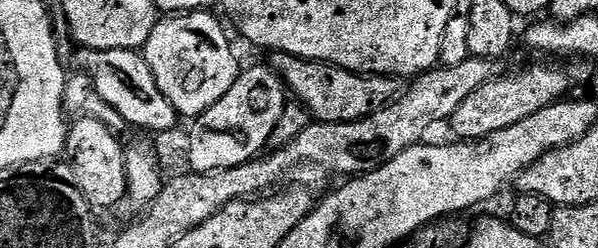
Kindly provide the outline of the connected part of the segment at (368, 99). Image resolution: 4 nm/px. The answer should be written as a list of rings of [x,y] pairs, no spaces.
[[[277,54],[272,57],[271,67],[281,77],[286,89],[293,92],[296,99],[320,123],[338,124],[339,122],[355,122],[369,116],[378,108],[385,107],[398,95],[398,81],[392,76],[374,76],[364,72],[349,72],[345,68],[337,68],[334,64],[323,64],[311,60],[301,60],[298,56]]]

